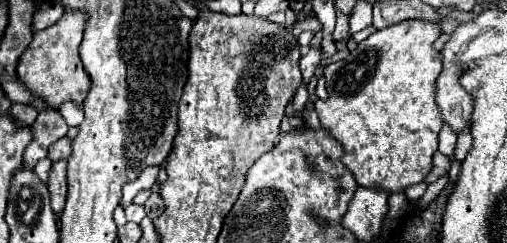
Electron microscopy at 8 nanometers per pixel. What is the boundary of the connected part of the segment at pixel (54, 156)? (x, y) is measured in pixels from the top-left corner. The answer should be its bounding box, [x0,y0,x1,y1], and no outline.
[49,138,71,162]

